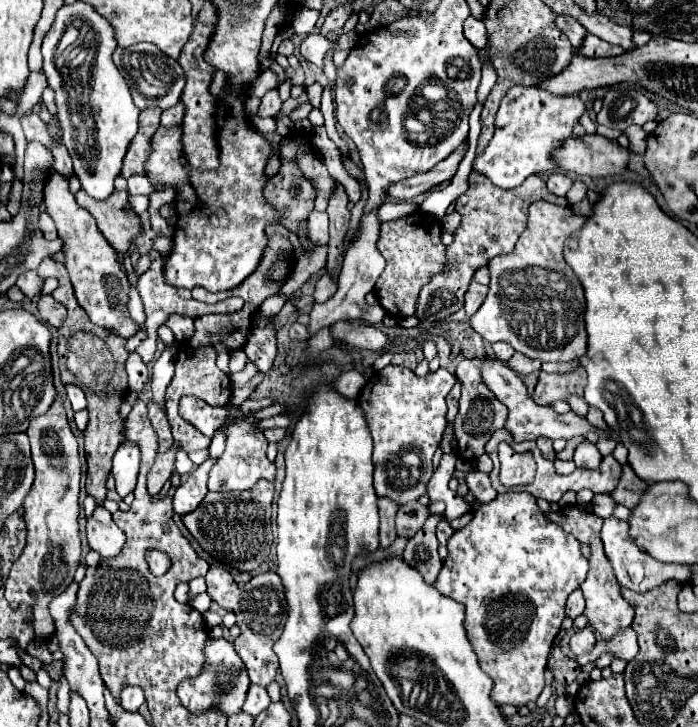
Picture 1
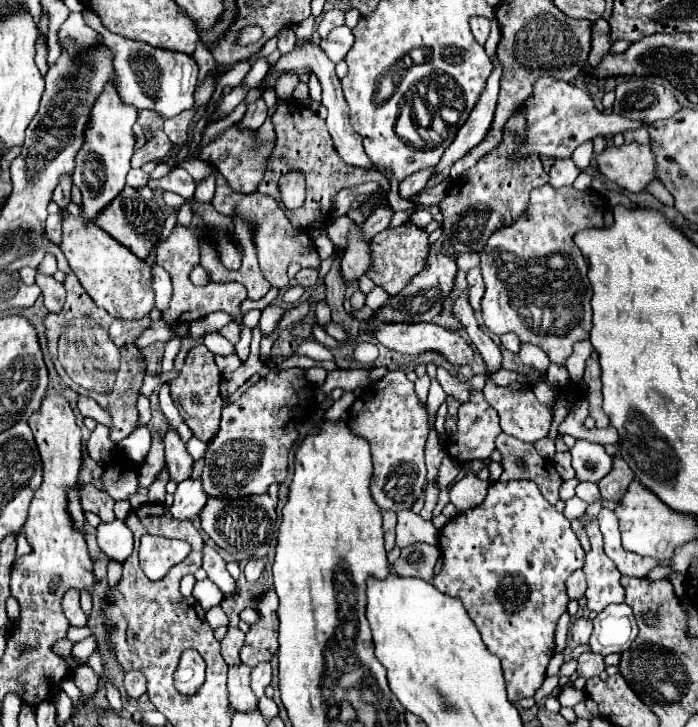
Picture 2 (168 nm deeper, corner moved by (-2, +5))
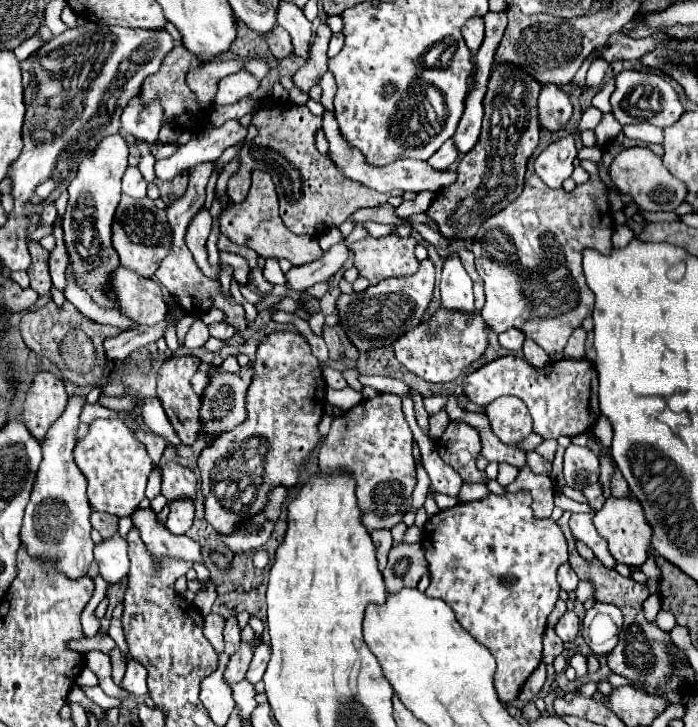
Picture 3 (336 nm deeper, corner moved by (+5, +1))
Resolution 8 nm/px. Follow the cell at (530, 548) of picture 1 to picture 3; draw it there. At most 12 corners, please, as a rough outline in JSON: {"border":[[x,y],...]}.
{"border":[[530,491],[458,503],[420,543],[498,699],[542,661],[568,561]]}

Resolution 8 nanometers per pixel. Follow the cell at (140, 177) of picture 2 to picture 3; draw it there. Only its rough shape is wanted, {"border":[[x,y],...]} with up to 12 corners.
{"border":[[128,167],[122,191],[134,199],[146,197],[146,181],[138,167]]}

